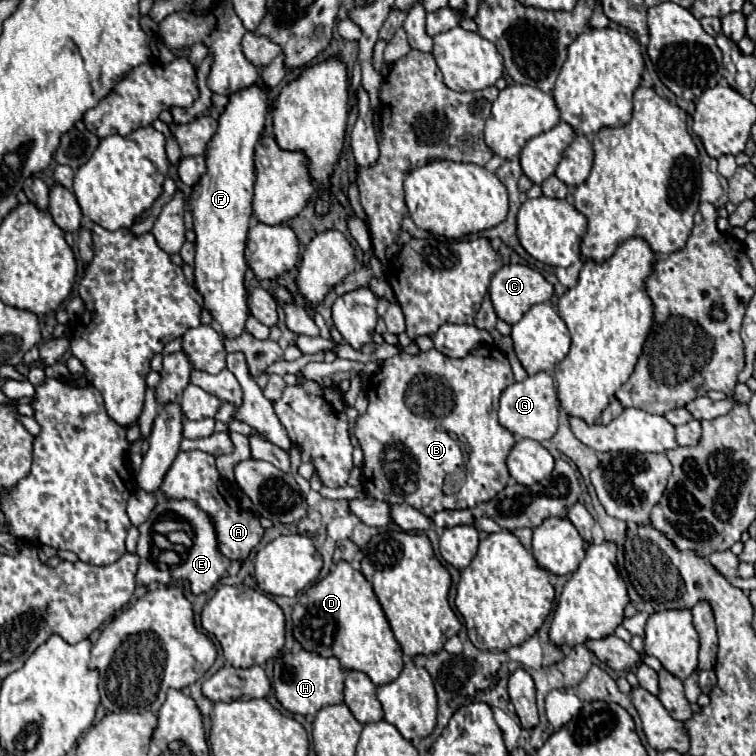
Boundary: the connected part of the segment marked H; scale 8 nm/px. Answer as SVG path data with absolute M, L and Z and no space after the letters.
M300 651L296 655L280 655L274 663L272 687L280 705L294 715L316 715L322 707L340 705L344 701L344 669L338 659L320 657L316 653Z

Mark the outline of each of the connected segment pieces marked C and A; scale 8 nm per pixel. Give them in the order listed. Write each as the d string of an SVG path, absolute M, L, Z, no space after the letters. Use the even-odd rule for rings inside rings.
M504 265L494 273L488 293L498 319L514 325L532 305L550 301L554 287L526 265Z
M188 451L178 453L172 467L168 469L164 483L160 487L166 499L190 499L194 501L212 521L216 537L218 537L218 549L224 557L230 561L246 561L250 551L260 543L264 537L264 527L260 525L260 517L256 513L250 513L240 507L238 498L233 495L223 478L216 469L216 461L210 453L204 451ZM234 501L234 503L228 503Z

